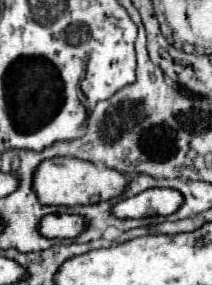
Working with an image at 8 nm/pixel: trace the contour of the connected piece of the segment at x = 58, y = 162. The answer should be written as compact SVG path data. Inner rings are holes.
M53 157L43 161L33 181L33 189L43 205L67 205L67 207L115 199L125 193L127 185L129 177L117 173L117 169L109 169L105 165L93 165L89 161L81 161L75 157Z

